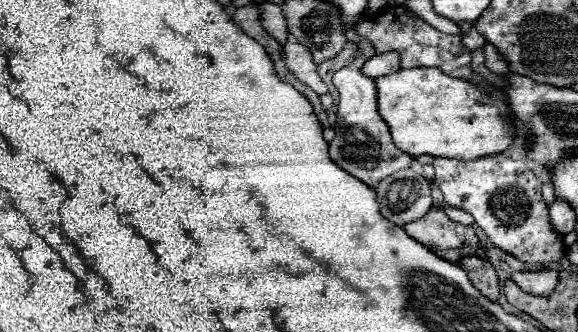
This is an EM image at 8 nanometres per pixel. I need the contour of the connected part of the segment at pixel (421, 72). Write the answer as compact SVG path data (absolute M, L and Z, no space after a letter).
M416 67L416 69L398 69L396 73L376 79L378 87L378 113L388 123L394 145L400 151L410 153L412 157L428 153L432 157L450 157L450 159L476 159L484 155L502 153L512 145L514 125L504 99L492 97L488 91L464 81L446 75L436 67Z

